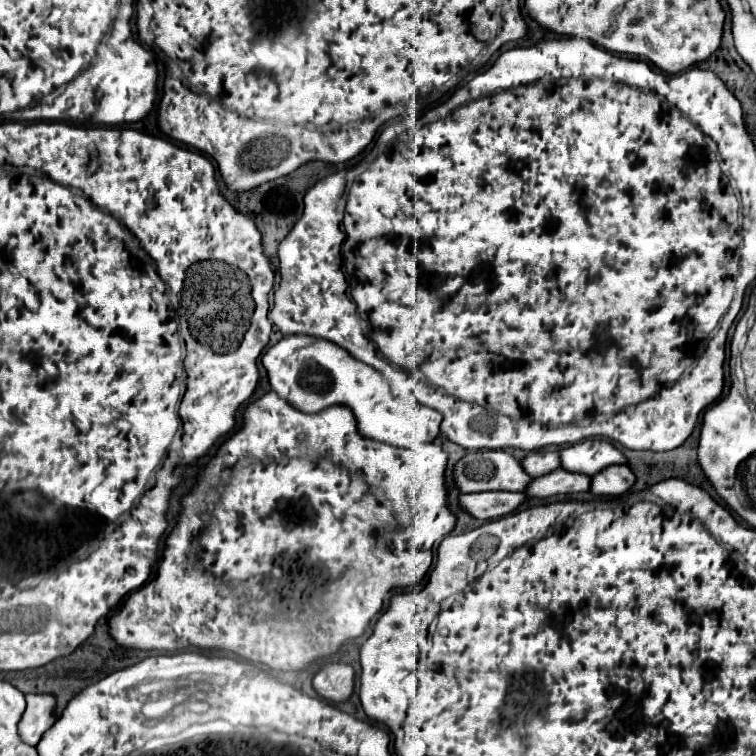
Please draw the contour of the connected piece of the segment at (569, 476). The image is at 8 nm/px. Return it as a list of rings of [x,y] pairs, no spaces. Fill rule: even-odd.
[[[555,469],[547,475],[531,479],[529,487],[525,487],[527,497],[553,497],[553,495],[571,495],[571,493],[581,493],[589,489],[589,475],[579,475],[579,473],[569,473],[565,469]]]

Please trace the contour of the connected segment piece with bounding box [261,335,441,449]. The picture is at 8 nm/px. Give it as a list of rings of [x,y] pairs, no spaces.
[[[305,335],[283,337],[277,345],[269,347],[261,363],[267,369],[271,389],[301,413],[319,413],[333,405],[347,405],[355,415],[357,431],[365,439],[401,449],[417,449],[429,441],[437,445],[435,437],[439,437],[441,415],[421,405],[417,399],[417,403],[411,403],[411,398],[415,398],[411,385],[405,385],[405,393],[399,397],[393,395],[398,400],[395,401],[389,393],[389,385],[375,369],[353,359],[345,349],[333,343]]]

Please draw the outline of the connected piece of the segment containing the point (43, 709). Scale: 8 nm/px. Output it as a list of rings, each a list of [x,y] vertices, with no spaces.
[[[25,695],[27,709],[19,721],[19,735],[27,745],[37,745],[41,735],[55,723],[53,695]]]

